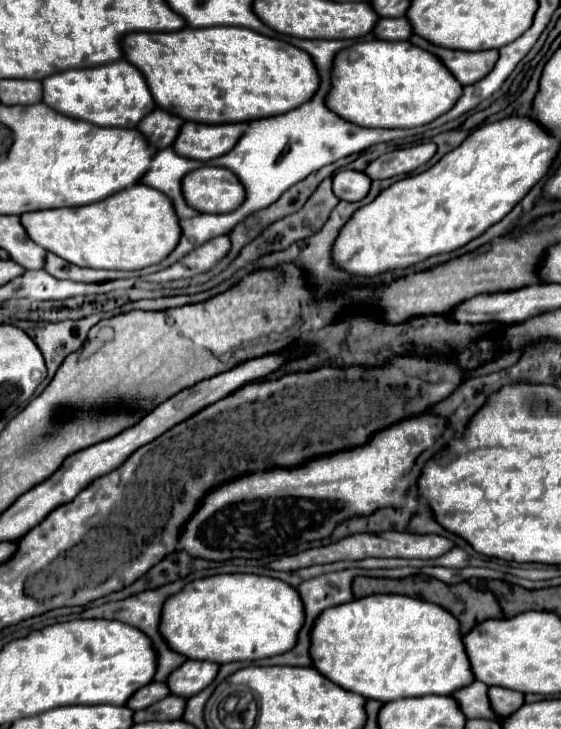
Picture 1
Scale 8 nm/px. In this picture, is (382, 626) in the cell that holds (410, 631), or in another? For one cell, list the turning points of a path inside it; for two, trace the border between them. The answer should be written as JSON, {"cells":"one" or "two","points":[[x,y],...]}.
{"cells":"one","points":[[396,630]]}

